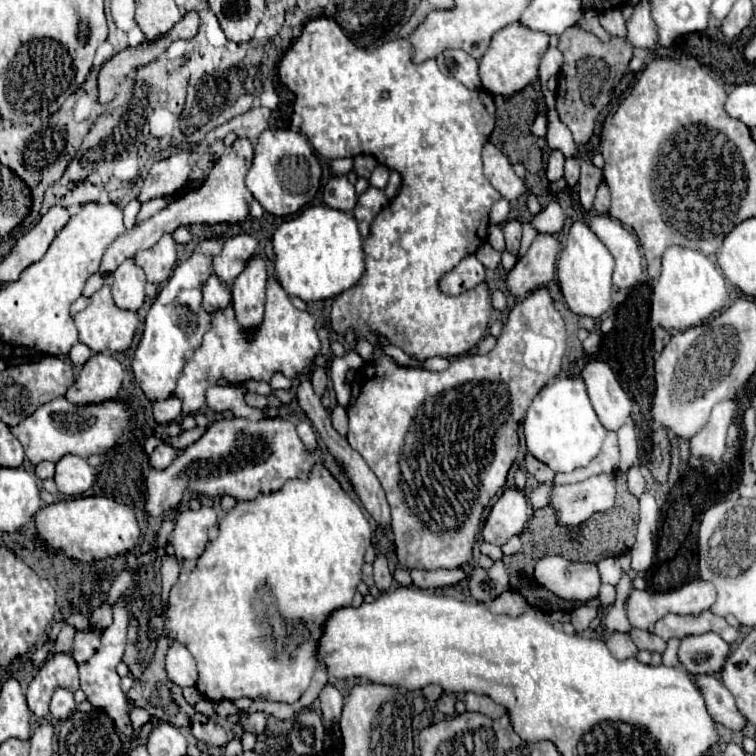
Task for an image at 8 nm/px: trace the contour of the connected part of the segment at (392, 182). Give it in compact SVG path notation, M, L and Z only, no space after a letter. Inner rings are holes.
M393 170L393 172L391 172L391 178L389 178L389 184L387 184L387 188L385 188L385 196L387 196L389 200L393 200L393 198L397 196L399 188L401 188L401 176Z

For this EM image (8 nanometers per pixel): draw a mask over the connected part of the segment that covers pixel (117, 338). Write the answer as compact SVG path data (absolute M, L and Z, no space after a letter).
M105 282L105 286L95 292L91 296L91 302L85 310L81 310L79 314L75 314L75 326L79 330L79 342L87 344L91 348L93 354L97 352L125 352L131 342L133 342L133 334L137 328L139 320L137 320L137 312L129 312L129 310L119 310L111 298L111 284Z

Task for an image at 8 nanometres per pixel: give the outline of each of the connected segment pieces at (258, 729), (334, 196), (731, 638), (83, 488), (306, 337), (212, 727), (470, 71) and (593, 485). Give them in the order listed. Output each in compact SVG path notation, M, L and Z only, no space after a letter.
M255 712L255 714L241 718L241 728L249 730L253 734L261 734L265 730L265 726L267 726L267 714L265 712Z
M333 176L325 184L323 200L325 200L327 206L331 206L335 210L351 212L355 208L355 204L357 204L357 194L355 194L353 184L349 184L349 180L345 176Z
M701 612L699 616L677 616L677 614L667 614L663 616L653 630L657 636L661 636L663 640L671 640L671 638L687 638L687 636L695 636L695 634L705 634L705 632L715 632L719 634L725 642L735 642L739 638L739 630L729 626L725 622L725 618L715 616L711 612Z
M67 454L57 462L55 484L61 494L79 496L91 488L95 480L95 468L81 456Z
M269 276L266 286L265 320L255 328L243 328L237 318L233 304L211 312L211 330L203 336L201 346L185 362L183 374L177 380L173 396L183 402L183 414L195 414L205 406L205 390L217 380L229 380L241 384L245 380L269 382L275 372L283 372L287 378L299 378L305 372L321 342L315 330L315 318L309 312L297 310L275 276Z
M209 720L207 724L201 722L191 722L191 732L197 740L207 742L207 744L215 744L215 746L223 746L227 742L227 732L223 730L223 726L219 726L217 722Z
M453 48L453 50L445 50L443 54L437 56L439 68L443 74L463 82L467 88L479 88L479 62L469 56L465 50Z
M597 474L569 486L555 486L551 506L559 512L559 524L571 530L597 512L613 508L615 474Z

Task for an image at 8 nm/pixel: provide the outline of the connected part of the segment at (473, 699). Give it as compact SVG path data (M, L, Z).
M467 692L465 698L463 698L463 702L465 702L467 710L471 710L471 712L481 712L481 714L485 714L485 716L489 716L489 718L501 718L501 716L507 712L501 704L493 702L493 700L491 700L489 696L485 696L485 694Z

